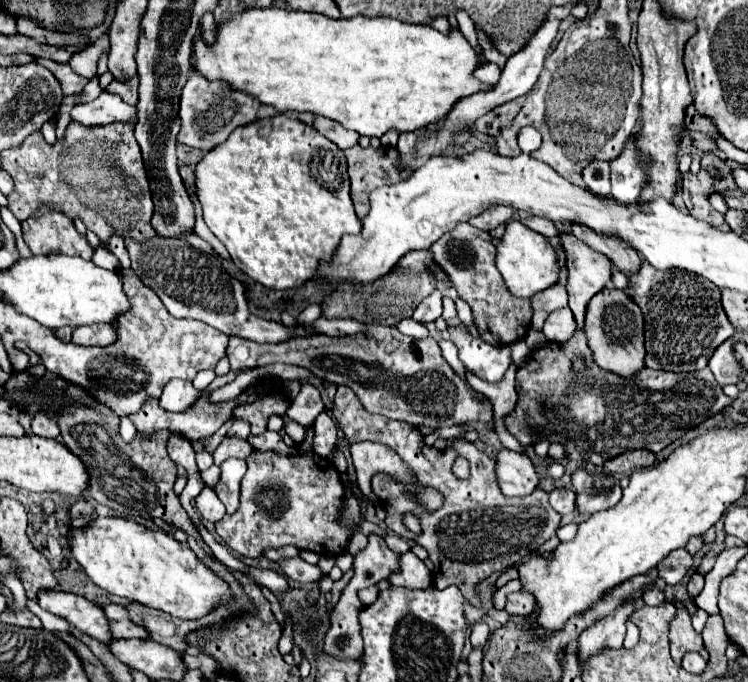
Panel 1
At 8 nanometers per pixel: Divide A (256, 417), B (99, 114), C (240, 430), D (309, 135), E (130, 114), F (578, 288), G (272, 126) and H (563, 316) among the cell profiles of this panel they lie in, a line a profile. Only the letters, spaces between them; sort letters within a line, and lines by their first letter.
A
B E
C
D G
F
H

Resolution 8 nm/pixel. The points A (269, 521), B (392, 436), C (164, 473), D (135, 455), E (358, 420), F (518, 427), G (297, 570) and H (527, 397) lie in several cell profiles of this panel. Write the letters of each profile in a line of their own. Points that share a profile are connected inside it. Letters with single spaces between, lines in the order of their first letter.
A
B E
C D
F H
G

